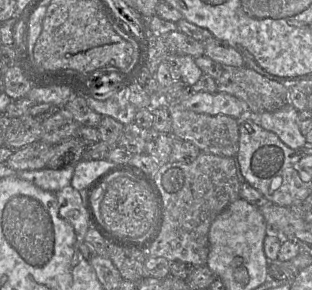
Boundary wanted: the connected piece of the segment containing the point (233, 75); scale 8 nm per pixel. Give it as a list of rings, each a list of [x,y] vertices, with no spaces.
[[[246,66],[223,67],[216,84],[219,92],[239,99],[249,115],[274,112],[289,104],[287,86]]]

